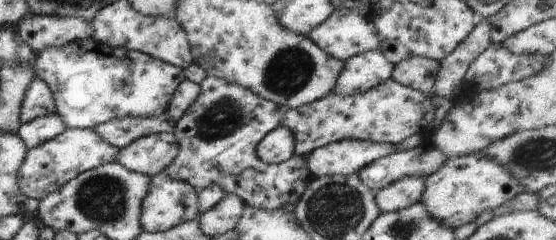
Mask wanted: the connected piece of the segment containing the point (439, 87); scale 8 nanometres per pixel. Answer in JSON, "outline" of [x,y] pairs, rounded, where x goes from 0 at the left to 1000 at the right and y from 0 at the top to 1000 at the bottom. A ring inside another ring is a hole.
{"outline":[[[876,75],[865,79],[835,171],[790,254],[779,346],[781,396],[813,417],[811,379],[833,329],[849,250],[885,179],[881,129],[883,104]]]}

